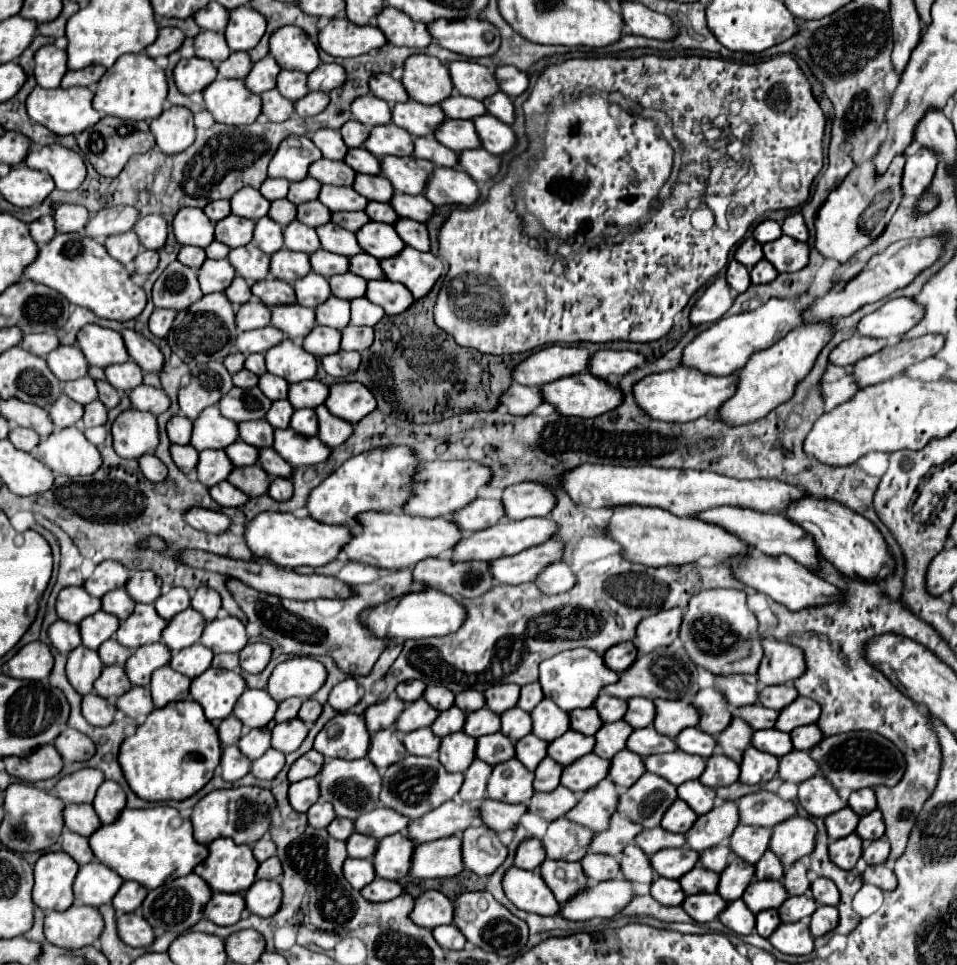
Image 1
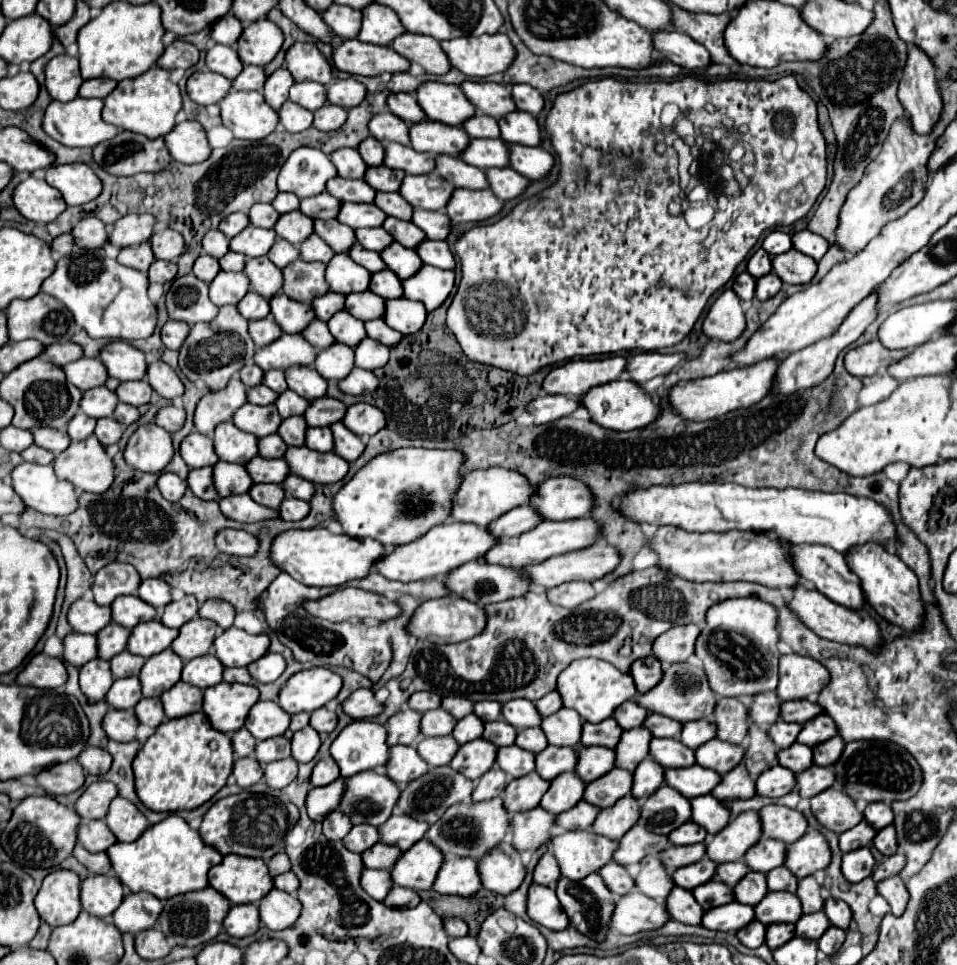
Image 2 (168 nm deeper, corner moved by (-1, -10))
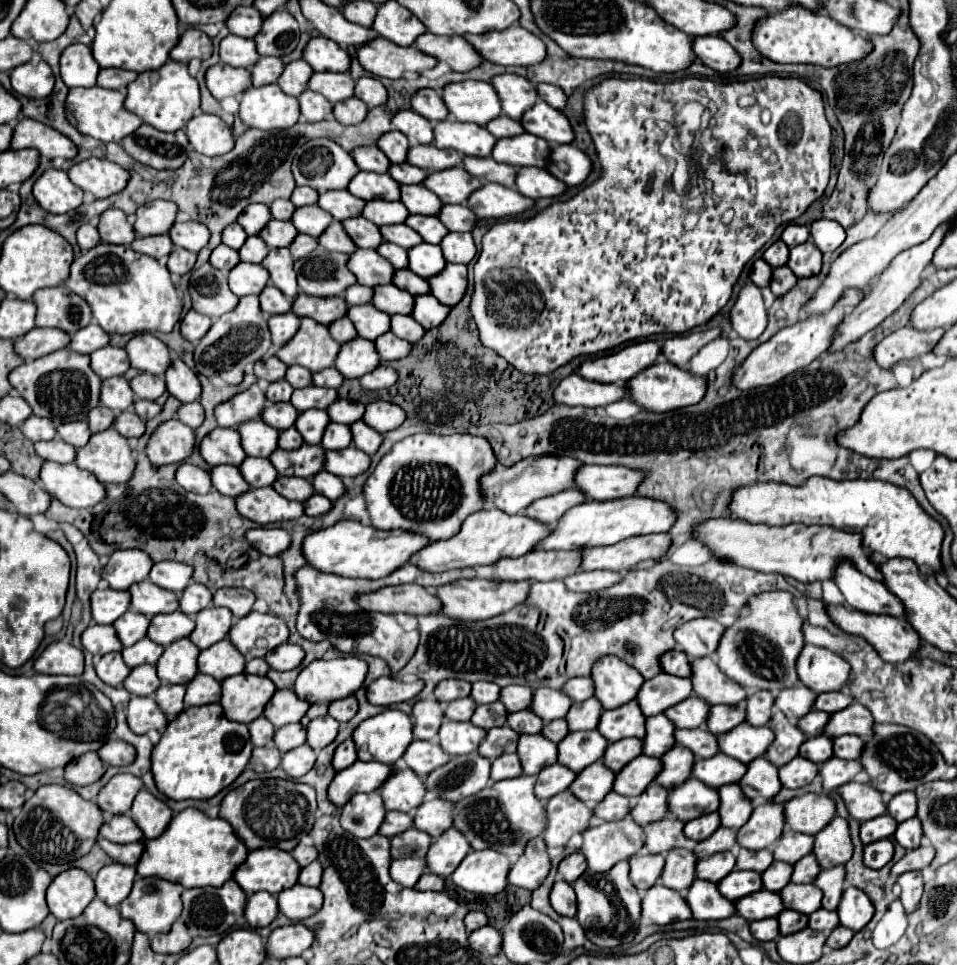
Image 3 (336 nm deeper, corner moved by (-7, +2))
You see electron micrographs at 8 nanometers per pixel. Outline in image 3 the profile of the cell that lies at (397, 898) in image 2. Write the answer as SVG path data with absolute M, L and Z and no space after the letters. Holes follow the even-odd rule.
M426 872L418 884L416 884L416 890L444 890L444 878L442 876L436 876L432 872Z

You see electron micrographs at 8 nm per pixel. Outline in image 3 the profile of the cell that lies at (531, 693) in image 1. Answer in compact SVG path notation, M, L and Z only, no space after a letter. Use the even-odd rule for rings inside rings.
M586 676L568 680L568 684L564 684L562 690L564 690L574 702L584 702L584 700L588 700L588 698L594 696L594 692L592 692L592 680L586 678Z

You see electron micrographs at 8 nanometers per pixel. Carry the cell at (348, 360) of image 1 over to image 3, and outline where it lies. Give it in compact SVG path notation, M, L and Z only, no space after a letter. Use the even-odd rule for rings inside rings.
M380 364L374 372L366 374L360 378L360 384L364 390L382 390L382 388L390 388L392 384L396 384L396 370L390 366Z

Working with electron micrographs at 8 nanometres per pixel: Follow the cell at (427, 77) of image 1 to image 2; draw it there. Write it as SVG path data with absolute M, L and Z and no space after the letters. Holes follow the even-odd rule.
M424 82L416 88L416 100L430 120L460 126L476 108L466 100L460 86L444 82Z

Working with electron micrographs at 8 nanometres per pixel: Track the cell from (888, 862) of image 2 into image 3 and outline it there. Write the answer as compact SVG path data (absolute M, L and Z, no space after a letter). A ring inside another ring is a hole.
M924 838L920 848L916 848L916 850L908 850L906 856L904 856L900 862L894 864L894 868L892 868L892 876L898 878L900 874L904 874L904 872L908 872L908 870L922 870L922 868L930 866L930 862L934 860L934 854L936 854L936 850L932 848L930 840Z

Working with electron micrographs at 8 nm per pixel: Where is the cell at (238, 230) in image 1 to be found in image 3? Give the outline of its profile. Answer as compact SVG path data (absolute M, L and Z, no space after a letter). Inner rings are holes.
M270 220L266 228L262 230L260 238L270 246L270 248L284 248L290 246L292 240L298 236L296 228L292 222L280 222L280 220Z

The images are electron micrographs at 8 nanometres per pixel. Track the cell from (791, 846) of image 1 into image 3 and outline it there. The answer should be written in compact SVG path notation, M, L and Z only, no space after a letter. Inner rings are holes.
M836 816L822 832L816 834L814 854L822 870L846 864L852 858L852 840L846 818Z

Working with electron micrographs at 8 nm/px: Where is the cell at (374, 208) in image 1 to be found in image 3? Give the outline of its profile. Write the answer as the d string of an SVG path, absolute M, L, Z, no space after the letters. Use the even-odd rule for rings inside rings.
M408 216L406 224L414 228L428 244L440 244L440 240L448 234L448 228L444 228L438 216Z

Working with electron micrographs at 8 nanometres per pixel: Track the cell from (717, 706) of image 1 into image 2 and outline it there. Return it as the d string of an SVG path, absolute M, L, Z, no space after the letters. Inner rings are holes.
M720 698L714 708L714 724L716 724L716 738L730 742L730 744L742 744L748 732L746 726L746 706L738 702L736 698Z

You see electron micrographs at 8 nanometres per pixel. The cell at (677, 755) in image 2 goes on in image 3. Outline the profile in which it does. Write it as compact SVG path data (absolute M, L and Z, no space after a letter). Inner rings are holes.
M694 728L694 730L676 730L676 742L686 746L696 754L696 758L712 758L720 752L716 744L718 736L708 732L708 728Z

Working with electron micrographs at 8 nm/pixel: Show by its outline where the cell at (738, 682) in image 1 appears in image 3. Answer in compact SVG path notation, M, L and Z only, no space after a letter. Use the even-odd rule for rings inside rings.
M804 684L794 686L794 688L786 688L778 694L776 698L776 708L782 710L788 720L798 722L802 716L806 716L812 710L812 700L816 700L816 692L812 692L810 688L804 688Z

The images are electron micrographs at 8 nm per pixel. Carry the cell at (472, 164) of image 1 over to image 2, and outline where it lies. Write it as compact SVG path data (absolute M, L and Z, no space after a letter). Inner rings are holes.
M486 168L484 174L488 178L490 190L494 192L494 196L498 196L498 200L516 198L528 186L528 178L514 172L512 168Z

